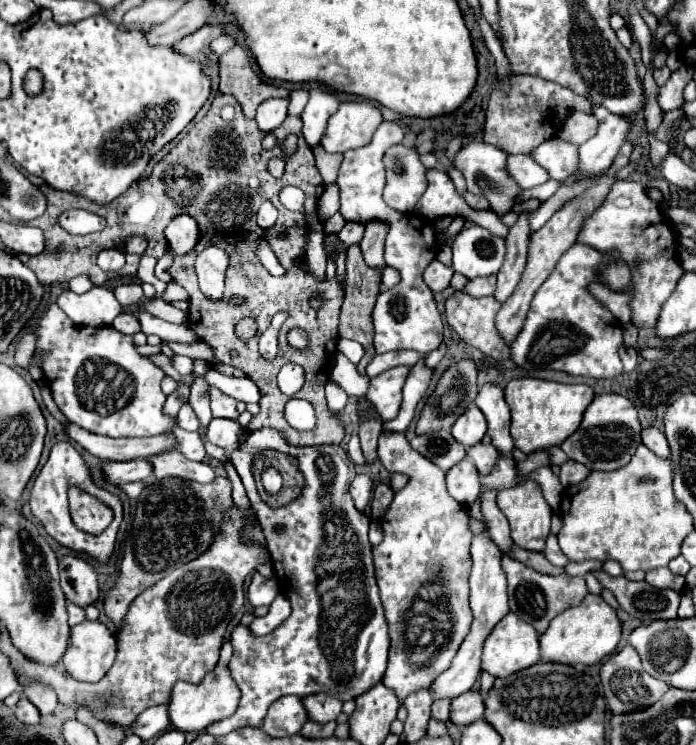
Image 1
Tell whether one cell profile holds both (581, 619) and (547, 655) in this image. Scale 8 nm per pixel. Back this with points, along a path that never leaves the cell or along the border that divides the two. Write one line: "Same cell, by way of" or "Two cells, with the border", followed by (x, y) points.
Same cell, by way of (570, 635)

